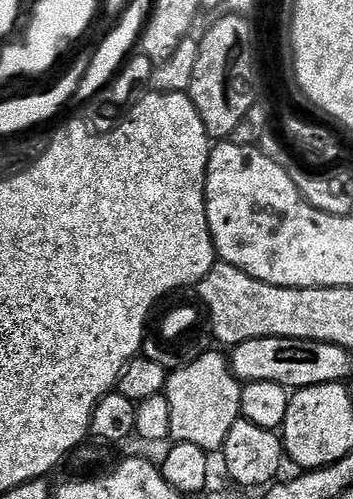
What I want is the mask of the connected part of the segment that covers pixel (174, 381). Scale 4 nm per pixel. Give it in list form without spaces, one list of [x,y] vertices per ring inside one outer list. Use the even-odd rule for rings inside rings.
[[[197,353],[192,361],[174,369],[168,375],[166,393],[170,404],[170,432],[172,442],[198,444],[209,452],[223,447],[230,428],[241,421],[240,392],[242,383],[232,374],[229,359],[220,354]]]

